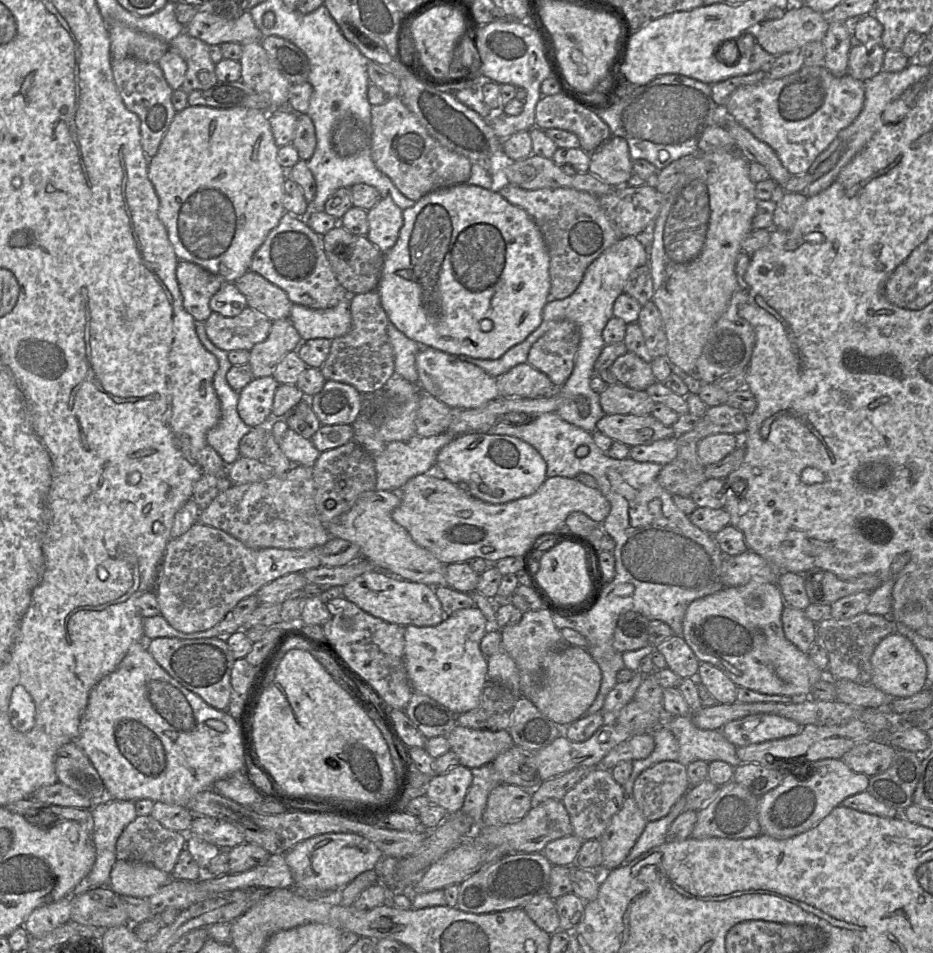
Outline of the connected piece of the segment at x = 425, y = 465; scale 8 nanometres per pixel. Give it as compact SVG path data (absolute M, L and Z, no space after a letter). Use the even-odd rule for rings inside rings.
M440 433L434 436L414 435L406 441L387 443L383 452L374 457L376 470L376 489L400 492L402 487L412 477L436 469L436 458L439 450L450 443L456 436L450 433Z

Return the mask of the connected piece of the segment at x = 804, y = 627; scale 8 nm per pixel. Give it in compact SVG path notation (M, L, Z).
M785 606L782 612L785 636L802 652L807 653L817 639L817 623L804 610Z

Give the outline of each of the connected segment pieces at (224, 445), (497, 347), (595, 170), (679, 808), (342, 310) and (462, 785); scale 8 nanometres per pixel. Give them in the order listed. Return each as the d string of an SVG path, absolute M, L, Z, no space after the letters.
M195 321L195 330L203 346L217 358L219 363L218 370L213 378L213 386L220 402L220 418L217 424L207 432L206 439L208 444L220 455L224 463L229 466L240 457L240 440L252 429L252 427L245 424L239 416L237 411L239 393L228 384L226 379L227 371L233 366L228 360L228 352L219 349L211 342L205 330L205 322Z
M469 183L457 184L433 191L419 199L413 207L403 210L403 226L395 245L384 252L384 266L376 288L389 321L406 337L421 347L430 347L452 355L467 355L476 359L498 359L511 347L524 341L542 322L543 309L550 299L549 254L545 240L527 212L491 189Z
M610 137L590 154L588 172L615 187L626 185L633 174L627 141Z
M681 797L670 812L655 821L648 821L644 831L621 865L629 864L641 854L666 842L666 834L672 822L685 811L686 797Z
M350 295L336 306L323 310L292 304L289 319L303 341L344 336L351 328Z
M455 766L445 774L432 777L425 796L433 805L444 808L448 814L454 814L462 808L472 779L469 768Z

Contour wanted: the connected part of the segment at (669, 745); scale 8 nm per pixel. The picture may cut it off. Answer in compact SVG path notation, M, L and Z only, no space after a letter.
M659 725L652 732L655 747L645 759L632 761L632 772L623 785L626 796L632 795L633 784L645 769L661 761L677 761L679 757L679 743L667 725Z

